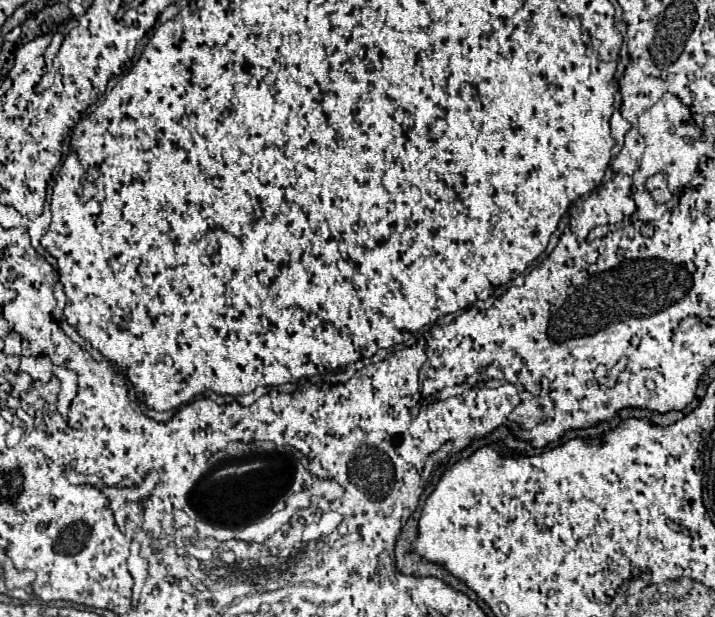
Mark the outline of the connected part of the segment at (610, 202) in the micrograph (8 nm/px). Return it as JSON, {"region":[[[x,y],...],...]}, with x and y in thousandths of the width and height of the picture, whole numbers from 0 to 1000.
{"region":[[[862,285],[859,292],[842,298],[853,305],[836,305],[822,318],[820,327],[803,331],[797,344],[831,344],[831,370],[842,363],[864,363],[890,344],[887,324],[881,321],[884,285]]]}

